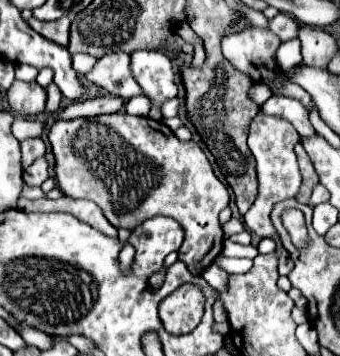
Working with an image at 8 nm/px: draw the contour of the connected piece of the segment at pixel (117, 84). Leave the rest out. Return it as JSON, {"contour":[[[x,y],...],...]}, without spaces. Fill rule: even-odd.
{"contour":[[[123,51],[103,55],[91,73],[87,73],[87,81],[107,89],[111,95],[131,99],[137,95],[143,95],[143,89],[131,75],[131,63],[129,55]]]}

